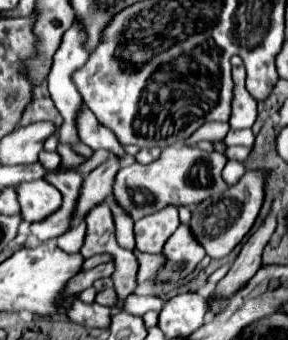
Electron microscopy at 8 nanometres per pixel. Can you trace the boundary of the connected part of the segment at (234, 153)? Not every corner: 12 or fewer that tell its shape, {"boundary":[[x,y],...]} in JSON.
{"boundary":[[231,146],[223,154],[227,160],[243,160],[251,148]]}

